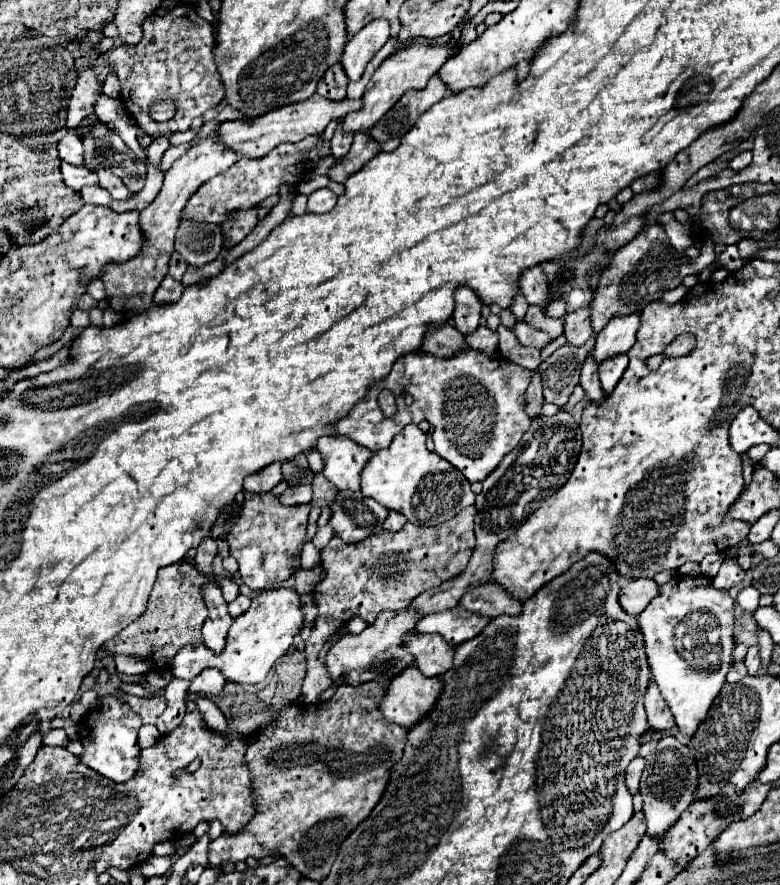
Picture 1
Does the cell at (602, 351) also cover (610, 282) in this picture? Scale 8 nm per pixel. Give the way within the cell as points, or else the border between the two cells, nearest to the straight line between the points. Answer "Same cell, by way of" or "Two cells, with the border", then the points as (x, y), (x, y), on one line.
Two cells, with the border (596, 335), (605, 329), (611, 318), (640, 313)

